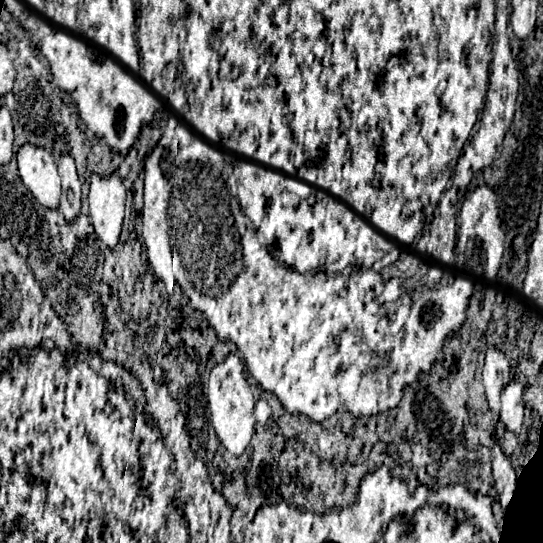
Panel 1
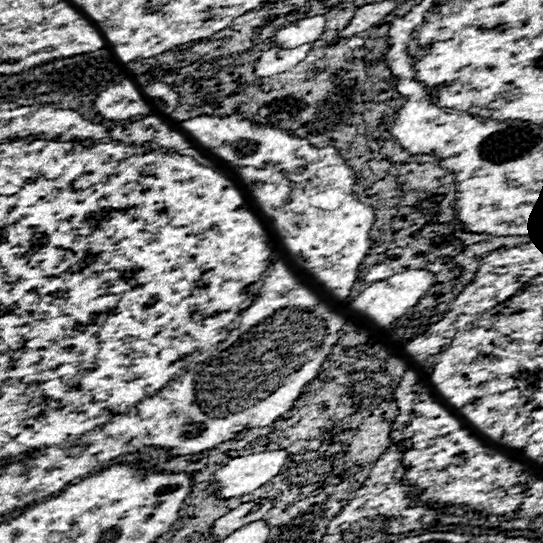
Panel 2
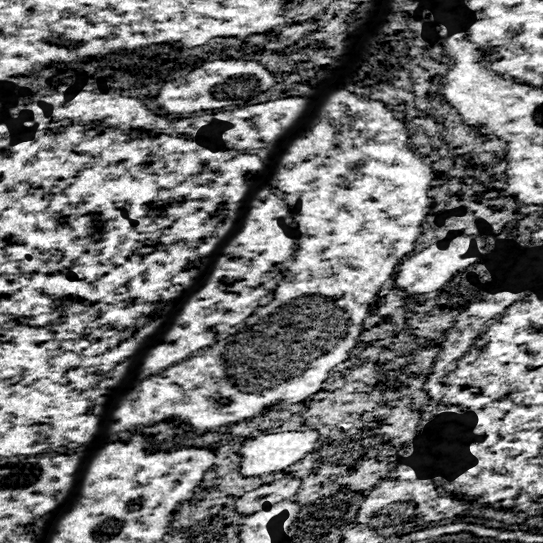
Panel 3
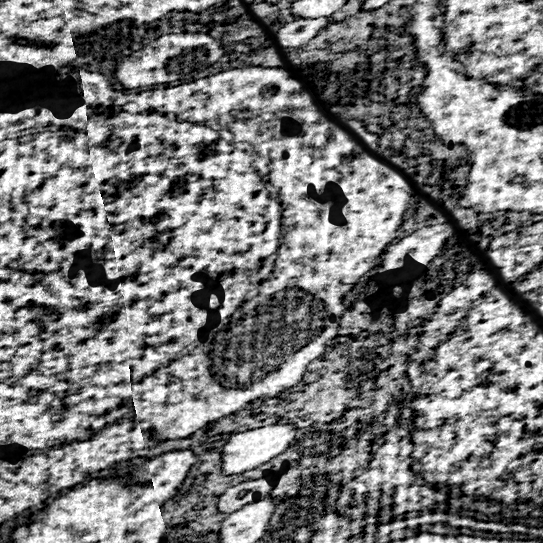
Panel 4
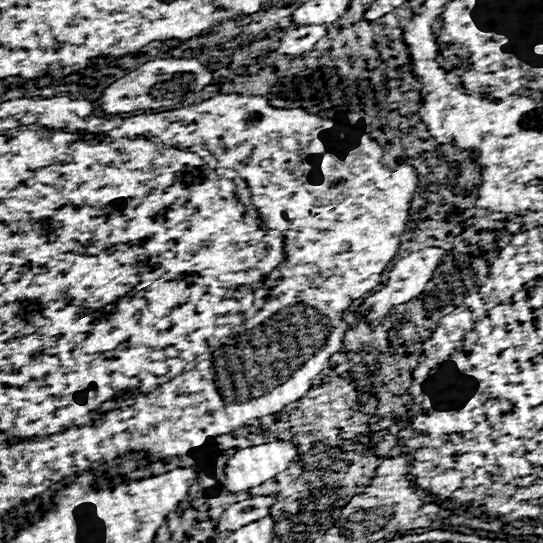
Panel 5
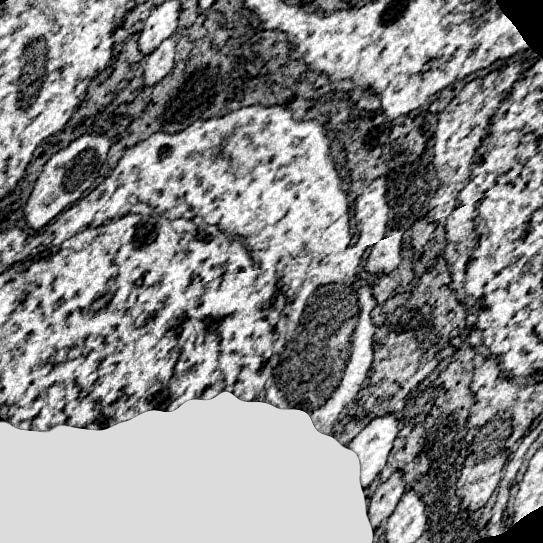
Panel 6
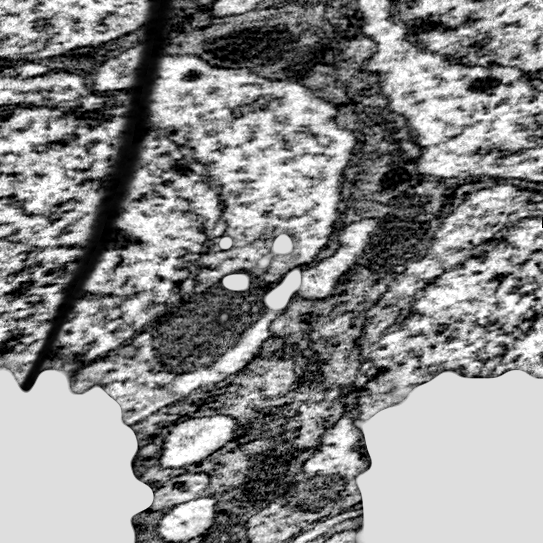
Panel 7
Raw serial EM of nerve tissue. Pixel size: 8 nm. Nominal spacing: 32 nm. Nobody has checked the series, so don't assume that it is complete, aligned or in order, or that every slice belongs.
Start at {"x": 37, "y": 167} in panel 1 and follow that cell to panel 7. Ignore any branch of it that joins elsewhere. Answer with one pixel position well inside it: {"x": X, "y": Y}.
{"x": 184, "y": 522}

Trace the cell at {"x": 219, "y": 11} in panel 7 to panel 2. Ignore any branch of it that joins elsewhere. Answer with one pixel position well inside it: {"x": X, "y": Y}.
{"x": 275, "y": 62}

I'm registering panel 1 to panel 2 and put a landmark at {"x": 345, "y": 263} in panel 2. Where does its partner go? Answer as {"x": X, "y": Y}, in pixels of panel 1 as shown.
{"x": 283, "y": 380}

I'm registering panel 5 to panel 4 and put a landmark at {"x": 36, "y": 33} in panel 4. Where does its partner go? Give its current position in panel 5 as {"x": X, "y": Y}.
{"x": 12, "y": 37}

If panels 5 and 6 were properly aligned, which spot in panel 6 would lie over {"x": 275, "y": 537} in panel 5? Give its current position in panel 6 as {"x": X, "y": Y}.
{"x": 427, "y": 495}

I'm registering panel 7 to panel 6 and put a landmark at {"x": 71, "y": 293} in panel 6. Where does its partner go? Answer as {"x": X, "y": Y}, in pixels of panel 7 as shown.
{"x": 103, "y": 163}

